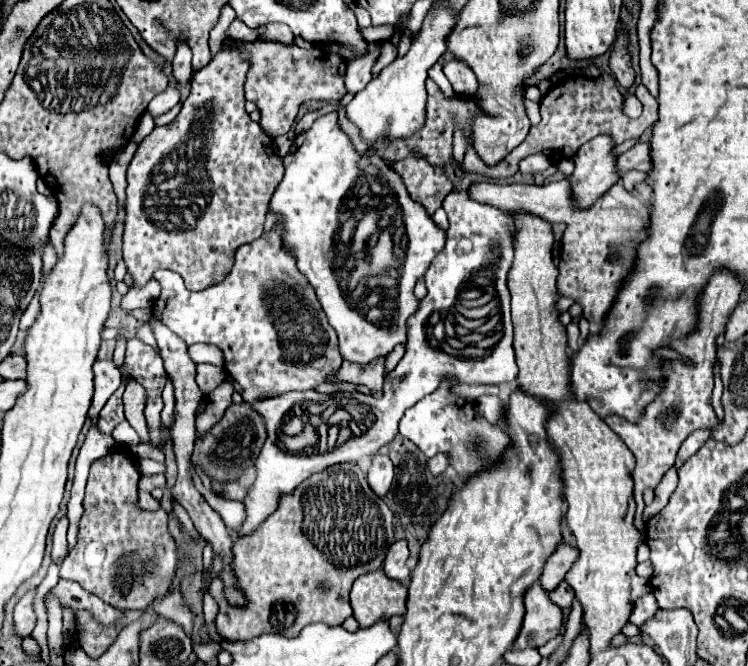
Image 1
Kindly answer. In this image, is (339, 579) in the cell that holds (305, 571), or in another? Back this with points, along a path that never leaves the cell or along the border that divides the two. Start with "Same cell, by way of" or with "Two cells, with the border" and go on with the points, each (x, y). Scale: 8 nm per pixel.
Same cell, by way of (322, 576)

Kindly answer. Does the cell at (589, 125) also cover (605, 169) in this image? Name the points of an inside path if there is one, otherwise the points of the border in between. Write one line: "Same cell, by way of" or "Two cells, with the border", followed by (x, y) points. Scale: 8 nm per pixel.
Two cells, with the border (573, 158), (586, 142), (593, 140), (599, 135), (612, 136), (615, 145)

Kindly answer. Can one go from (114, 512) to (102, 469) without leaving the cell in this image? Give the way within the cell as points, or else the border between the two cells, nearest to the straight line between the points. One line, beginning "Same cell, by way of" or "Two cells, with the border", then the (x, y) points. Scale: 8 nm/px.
Same cell, by way of (119, 509), (112, 490)

